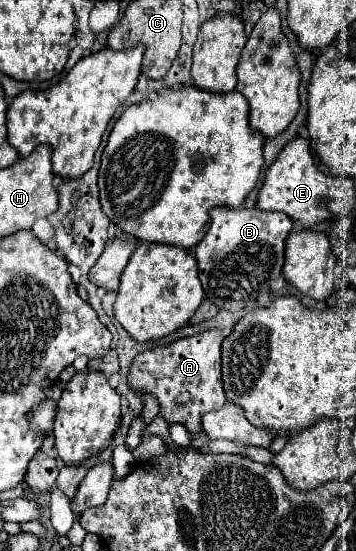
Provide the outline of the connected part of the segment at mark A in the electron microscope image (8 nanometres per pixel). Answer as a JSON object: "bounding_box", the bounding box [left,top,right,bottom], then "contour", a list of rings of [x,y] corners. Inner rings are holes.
{"bounding_box":[128,328,226,436],"contour":[[[210,328],[198,336],[194,334],[178,338],[166,346],[144,350],[132,362],[128,384],[138,392],[152,392],[160,402],[160,414],[166,418],[166,422],[180,422],[188,428],[190,436],[196,436],[196,432],[202,428],[200,418],[226,402],[220,362],[222,340],[222,330]]]}

